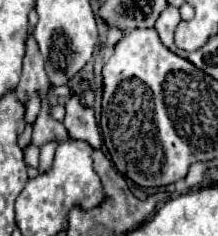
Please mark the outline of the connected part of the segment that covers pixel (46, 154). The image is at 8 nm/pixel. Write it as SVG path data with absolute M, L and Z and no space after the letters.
M49 141L41 147L41 161L39 161L39 169L49 169L53 163L53 153L57 149L59 141Z

